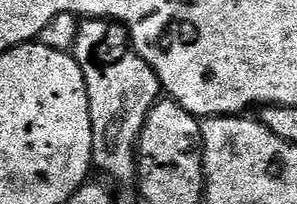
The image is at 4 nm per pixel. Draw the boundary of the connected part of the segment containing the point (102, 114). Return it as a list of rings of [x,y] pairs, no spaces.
[[[81,19],[74,55],[86,78],[95,171],[105,172],[109,181],[133,183],[138,176],[140,135],[150,110],[162,96],[158,74],[137,54],[127,28],[115,20]]]

